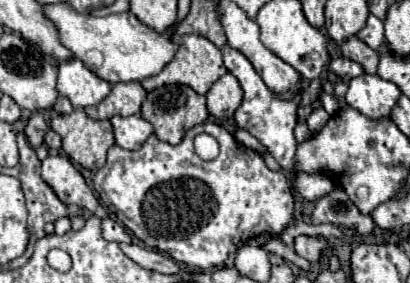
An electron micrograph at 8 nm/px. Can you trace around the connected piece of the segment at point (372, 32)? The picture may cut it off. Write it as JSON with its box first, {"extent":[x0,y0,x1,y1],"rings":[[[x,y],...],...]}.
{"extent":[358,16,384,50],"rings":[[[368,16],[368,22],[364,26],[364,30],[360,30],[358,38],[362,42],[366,42],[370,48],[374,50],[380,50],[380,46],[384,44],[384,26],[382,26],[382,20],[378,20],[376,16]]]}

